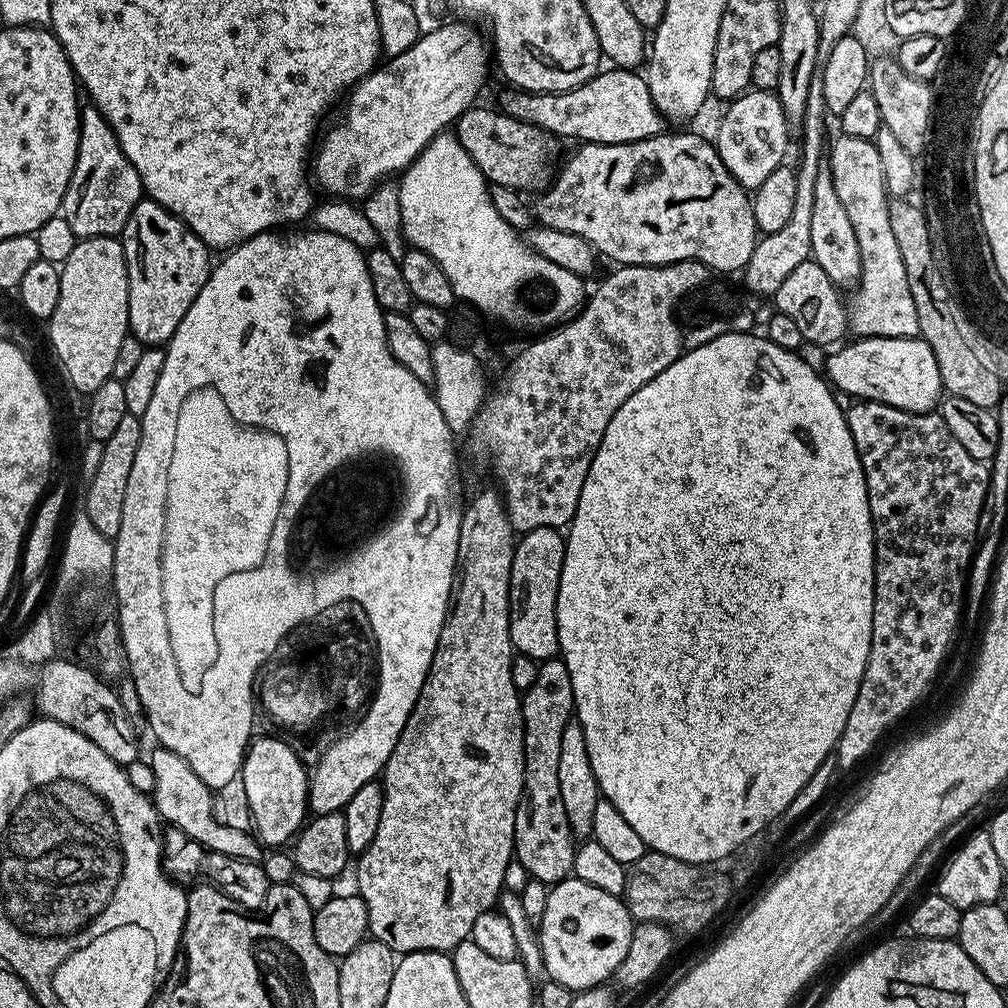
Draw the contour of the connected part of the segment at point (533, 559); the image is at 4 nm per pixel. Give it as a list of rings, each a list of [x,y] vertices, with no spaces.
[[[539,528],[523,533],[515,541],[514,562],[510,566],[510,638],[513,649],[519,655],[529,656],[538,662],[553,659],[559,653],[556,607],[558,606],[558,582],[562,578],[565,537],[559,528]]]

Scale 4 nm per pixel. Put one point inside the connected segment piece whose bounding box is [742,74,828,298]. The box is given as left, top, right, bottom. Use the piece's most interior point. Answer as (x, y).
(776, 254)

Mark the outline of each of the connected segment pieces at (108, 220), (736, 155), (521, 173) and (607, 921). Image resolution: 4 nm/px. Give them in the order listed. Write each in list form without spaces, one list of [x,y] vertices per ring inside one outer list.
[[[88,106],[80,114],[80,141],[78,158],[70,186],[66,186],[62,214],[70,222],[77,238],[95,236],[119,237],[134,206],[145,195],[138,170],[126,158],[110,122],[94,106]]]
[[[749,90],[743,96],[737,96],[735,100],[727,105],[724,117],[720,120],[720,125],[716,128],[714,143],[716,152],[722,158],[726,170],[735,178],[745,190],[754,190],[766,182],[769,174],[774,174],[776,168],[785,163],[784,155],[788,152],[788,119],[784,116],[784,111],[780,105],[780,100],[776,97],[775,91],[761,92],[759,90]]]
[[[480,107],[466,109],[456,119],[454,131],[458,142],[462,142],[462,150],[466,150],[466,154],[474,160],[474,166],[482,170],[484,179],[489,185],[497,184],[517,190],[547,188],[554,179],[557,137],[549,136],[533,124],[523,124],[520,120],[510,118],[495,107]]]
[[[575,878],[551,885],[546,898],[546,910],[538,922],[540,953],[547,979],[562,982],[562,986],[572,989],[573,993],[583,992],[586,988],[598,988],[611,981],[622,958],[626,958],[626,950],[630,950],[633,927],[632,915],[621,897],[606,894],[606,890],[598,890],[598,886],[590,886]]]

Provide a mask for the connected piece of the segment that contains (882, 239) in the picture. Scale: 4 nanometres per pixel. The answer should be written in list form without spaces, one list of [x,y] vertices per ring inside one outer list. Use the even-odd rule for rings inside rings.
[[[837,135],[837,140],[830,144],[826,156],[827,167],[832,170],[834,190],[838,190],[838,198],[842,206],[846,206],[846,214],[850,217],[850,226],[854,226],[854,234],[858,240],[860,251],[860,279],[852,301],[846,304],[848,327],[857,337],[866,336],[915,336],[919,337],[918,310],[914,310],[914,297],[910,294],[910,282],[906,282],[906,266],[902,262],[902,253],[898,251],[898,241],[894,239],[894,230],[890,230],[890,214],[888,205],[890,197],[884,190],[882,174],[882,158],[878,154],[872,140],[850,138]]]

